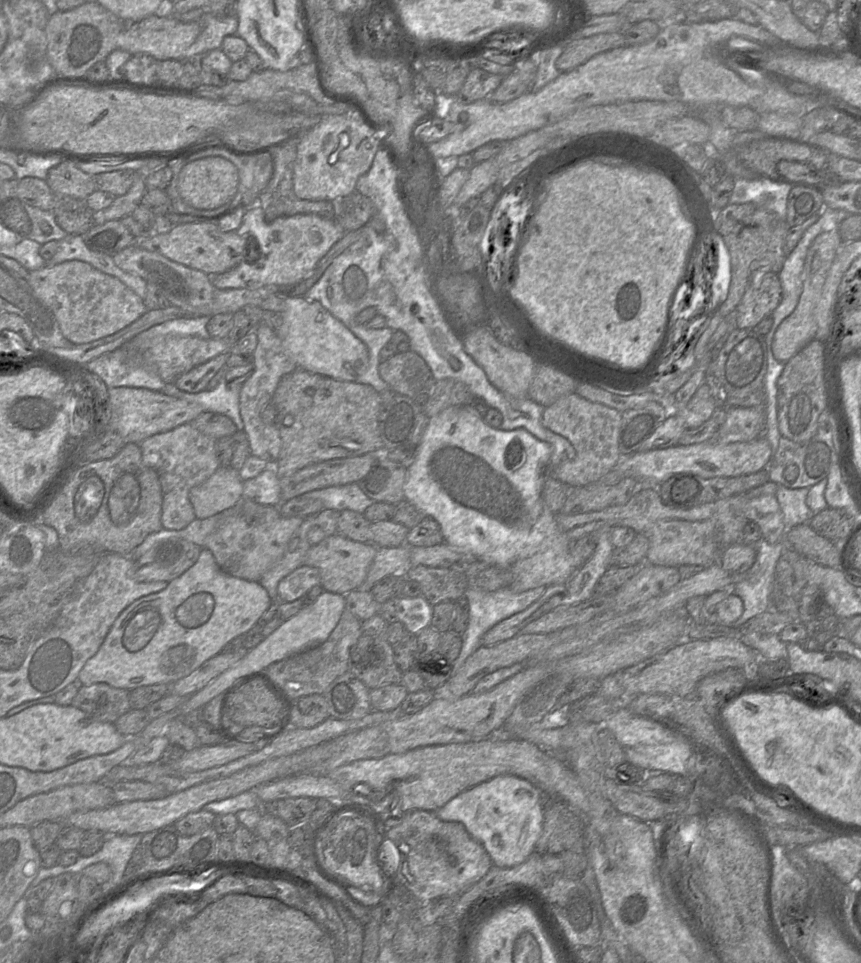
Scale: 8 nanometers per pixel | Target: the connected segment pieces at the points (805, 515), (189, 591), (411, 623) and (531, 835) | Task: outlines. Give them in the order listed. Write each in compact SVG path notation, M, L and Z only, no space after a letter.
M777 485L774 495L782 511L786 530L800 524L809 524L813 516L817 515L807 506L808 490L809 488L789 489Z
M202 549L197 562L170 581L164 590L141 597L122 611L97 653L83 666L78 683L86 686L106 683L128 691L141 686L173 684L221 653L231 640L252 629L271 604L268 591L260 583L224 572L213 554Z
M423 595L409 598L397 596L393 599L397 619L405 626L410 635L417 636L431 625L433 606Z
M501 774L461 792L436 814L442 821L461 823L484 847L494 866L513 867L524 862L535 849L543 827L545 798L530 781Z

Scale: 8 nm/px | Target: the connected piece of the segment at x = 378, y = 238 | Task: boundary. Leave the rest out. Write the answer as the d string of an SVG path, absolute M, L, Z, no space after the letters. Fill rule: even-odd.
M378 150L369 171L362 175L356 184L356 190L373 202L376 208L375 216L362 229L358 239L332 261L304 297L321 303L367 346L369 365L356 382L370 385L378 393L390 388L379 375L380 352L390 342L393 332L399 330L408 336L410 350L425 361L436 381L458 380L475 398L482 399L485 405L498 410L502 416L499 429L524 429L538 440L548 443L551 446L551 456L546 469L542 498L551 511L558 513L564 506L571 487L550 476L549 468L574 459L576 451L566 438L543 426L543 406L529 398L516 398L497 389L465 352L461 339L457 338L445 323L429 292L421 245L396 194L395 176L395 168L387 153ZM370 307L375 308L384 317L388 327L367 328L356 322L357 315Z

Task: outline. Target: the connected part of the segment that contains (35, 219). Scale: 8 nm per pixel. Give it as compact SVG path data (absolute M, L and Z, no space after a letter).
M25 203L23 206L32 224L31 231L23 238L29 238L43 245L66 237L67 233L56 222L53 211L42 210Z

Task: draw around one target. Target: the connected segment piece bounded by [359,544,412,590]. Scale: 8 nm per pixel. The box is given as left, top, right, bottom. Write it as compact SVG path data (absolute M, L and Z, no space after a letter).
M405 544L395 548L378 547L366 580L359 589L371 590L374 584L387 576L406 577L411 567L411 555L408 545Z

